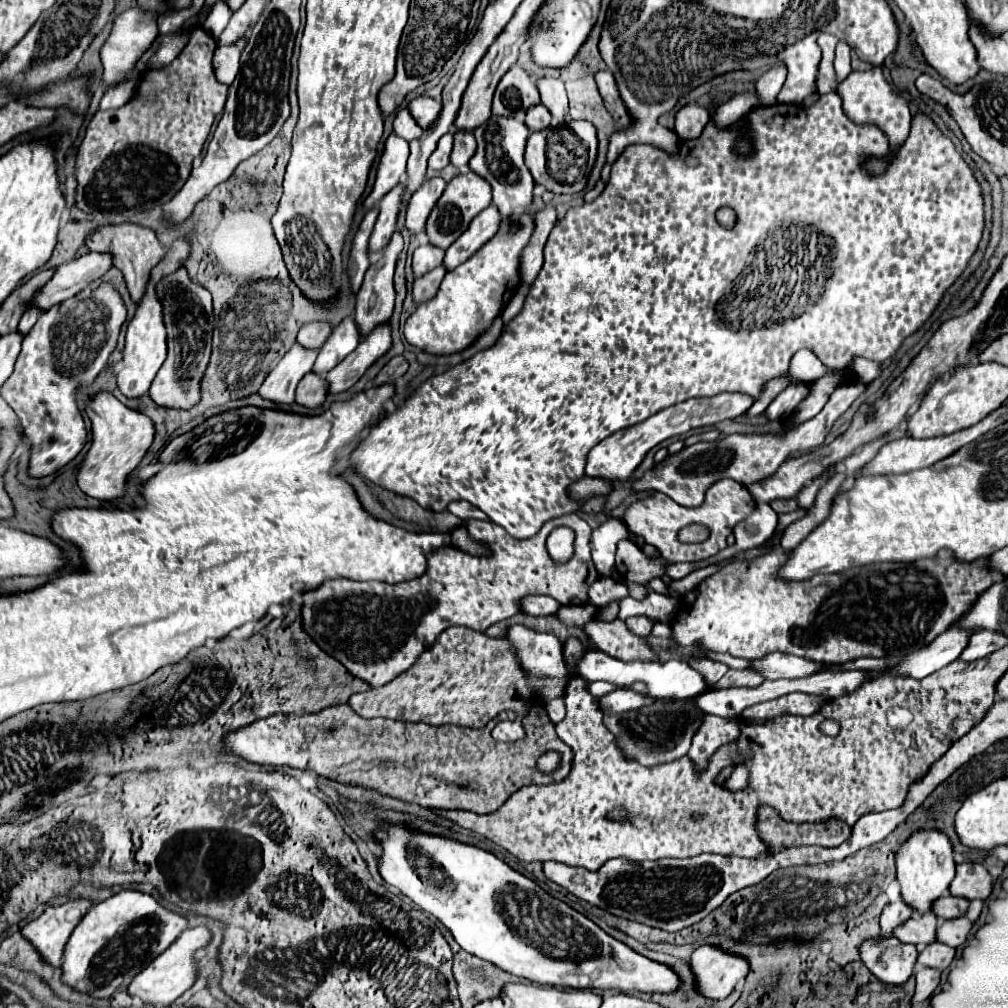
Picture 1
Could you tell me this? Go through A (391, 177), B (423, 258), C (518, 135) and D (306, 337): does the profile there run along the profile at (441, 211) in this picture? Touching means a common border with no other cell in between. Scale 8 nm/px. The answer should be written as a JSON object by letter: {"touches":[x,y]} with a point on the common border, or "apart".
{"A":"apart","B":{"touches":[436,245]},"C":{"touches":[483,179]},"D":"apart"}

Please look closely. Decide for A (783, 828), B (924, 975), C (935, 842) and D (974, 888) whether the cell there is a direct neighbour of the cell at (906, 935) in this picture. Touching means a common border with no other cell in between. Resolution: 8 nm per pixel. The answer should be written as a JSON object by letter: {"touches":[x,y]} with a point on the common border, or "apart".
{"A":"apart","B":"apart","C":{"touches":[923,912]},"D":"apart"}

